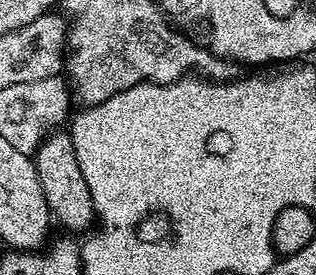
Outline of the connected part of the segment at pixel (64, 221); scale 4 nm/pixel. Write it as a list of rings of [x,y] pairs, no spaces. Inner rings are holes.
[[[69,130],[50,132],[32,158],[36,177],[40,177],[40,189],[44,189],[44,201],[48,201],[53,222],[57,226],[59,223],[60,226],[67,227],[70,231],[89,232],[96,223],[94,202],[92,192],[88,190],[88,181],[84,181],[84,173],[80,173],[80,161],[76,161],[76,149]]]

